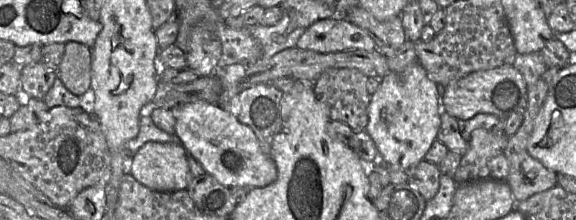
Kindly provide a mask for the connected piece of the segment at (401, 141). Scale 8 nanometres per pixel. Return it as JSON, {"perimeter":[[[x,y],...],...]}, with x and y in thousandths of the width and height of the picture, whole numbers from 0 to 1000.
{"perimeter":[[[727,282],[698,327],[679,323],[663,355],[658,400],[642,445],[634,595],[649,641],[665,745],[707,777],[738,723],[748,659],[760,632],[766,409]]]}

